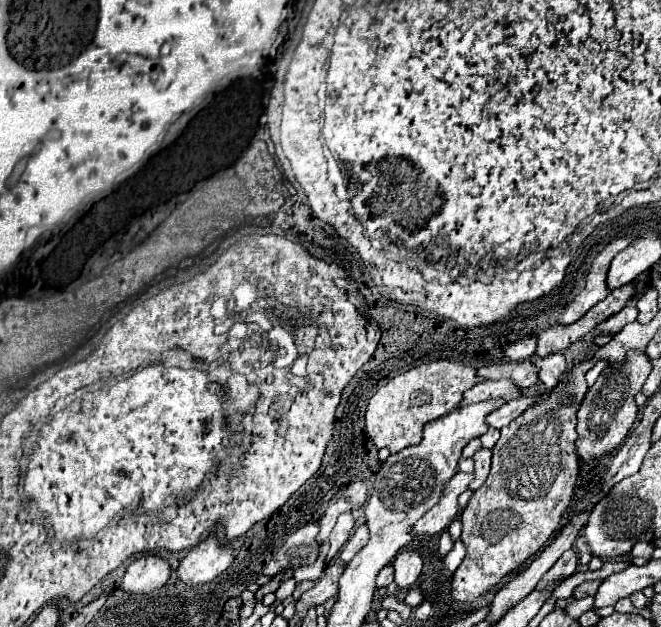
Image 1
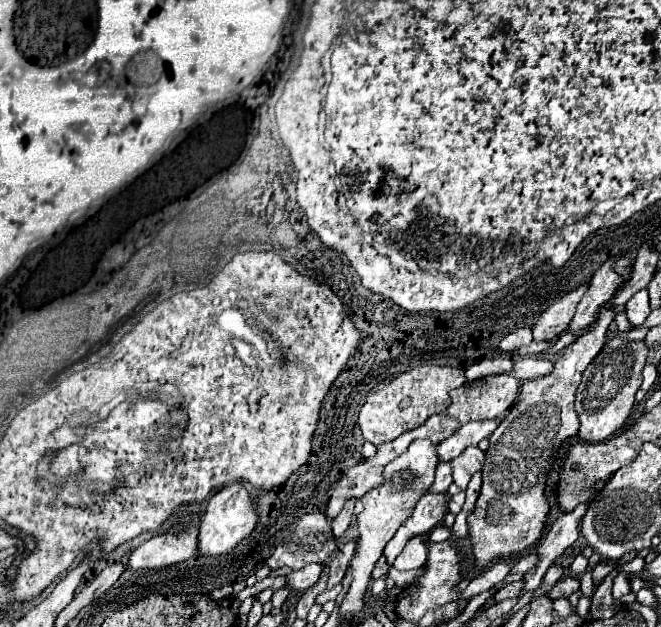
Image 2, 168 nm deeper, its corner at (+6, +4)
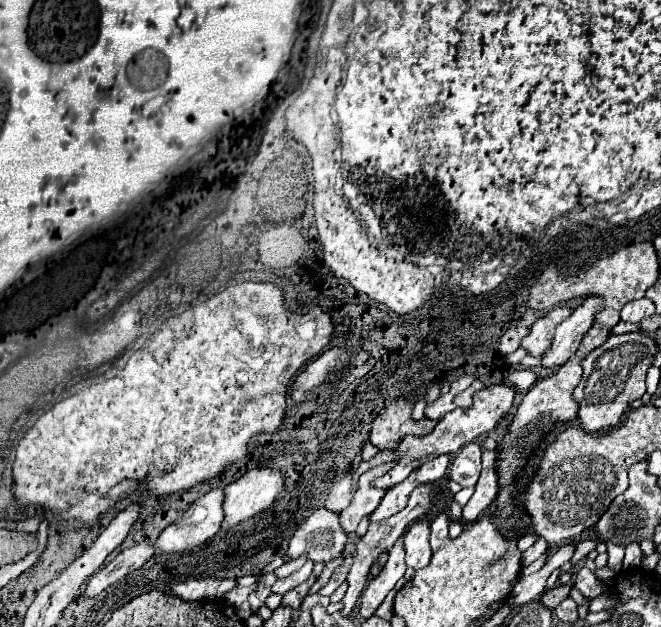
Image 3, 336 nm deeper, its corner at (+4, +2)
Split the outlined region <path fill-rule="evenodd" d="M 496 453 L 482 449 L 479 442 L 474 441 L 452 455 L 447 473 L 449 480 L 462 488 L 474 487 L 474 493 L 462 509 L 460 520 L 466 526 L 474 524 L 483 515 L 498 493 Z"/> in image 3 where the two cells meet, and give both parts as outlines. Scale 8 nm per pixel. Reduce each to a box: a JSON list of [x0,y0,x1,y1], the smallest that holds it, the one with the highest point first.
[[448,441,482,488],[461,449,498,526]]

